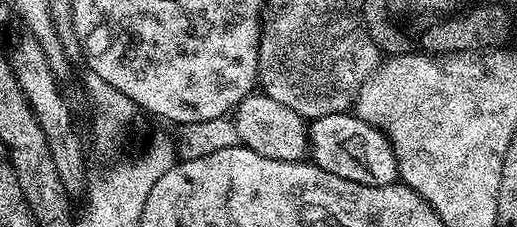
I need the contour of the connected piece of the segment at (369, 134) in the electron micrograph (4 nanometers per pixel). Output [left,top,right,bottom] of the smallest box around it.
[309,112,399,186]

